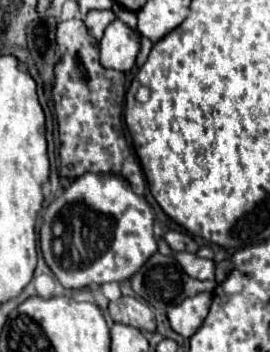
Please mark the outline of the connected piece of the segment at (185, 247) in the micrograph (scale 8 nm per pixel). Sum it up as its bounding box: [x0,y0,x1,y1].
[165,230,199,252]

